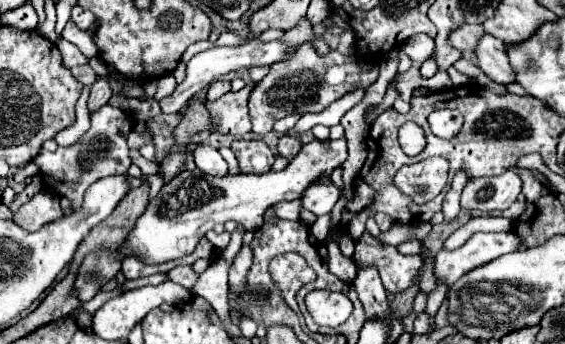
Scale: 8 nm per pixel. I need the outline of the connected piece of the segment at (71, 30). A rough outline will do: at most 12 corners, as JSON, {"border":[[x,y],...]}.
{"border":[[67,21],[63,39],[73,43],[85,57],[95,57],[91,33]]}

